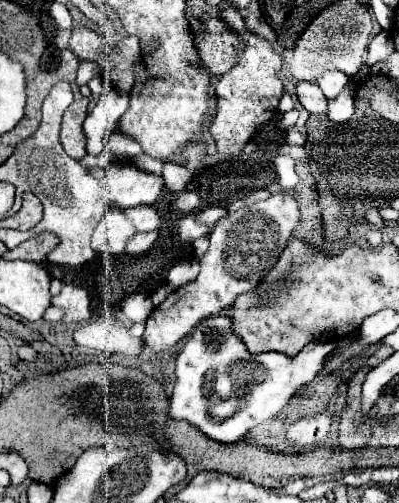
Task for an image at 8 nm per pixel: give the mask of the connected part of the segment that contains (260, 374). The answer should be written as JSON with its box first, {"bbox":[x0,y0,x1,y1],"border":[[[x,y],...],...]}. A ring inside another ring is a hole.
{"bbox":[167,317,335,443],"border":[[[207,317],[197,323],[177,357],[177,379],[175,391],[169,397],[167,417],[191,423],[217,443],[235,443],[243,439],[251,427],[277,415],[291,395],[323,369],[323,361],[333,349],[335,343],[309,343],[293,359],[281,353],[251,355],[239,337],[233,335],[229,317]],[[237,375],[241,375],[241,381],[237,381]],[[249,377],[257,381],[251,383]],[[221,401],[235,403],[235,411],[223,421]]]}

